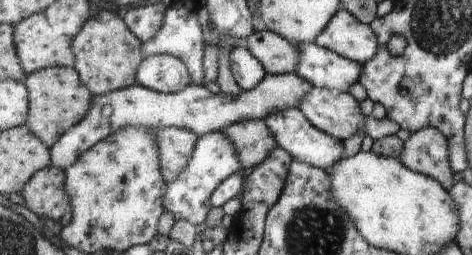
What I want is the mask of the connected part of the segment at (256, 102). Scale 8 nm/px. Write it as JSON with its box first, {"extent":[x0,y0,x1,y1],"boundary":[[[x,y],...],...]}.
{"extent":[52,73,313,171],"boundary":[[[267,73],[266,78],[249,91],[240,91],[238,96],[231,97],[226,93],[212,93],[202,85],[192,84],[175,93],[161,93],[136,84],[109,92],[106,95],[94,95],[92,108],[80,123],[67,130],[52,147],[52,164],[65,171],[83,152],[90,150],[101,140],[108,138],[113,132],[125,126],[182,127],[202,137],[208,133],[224,131],[236,123],[245,120],[265,120],[278,111],[289,108],[300,108],[305,96],[313,87],[310,82],[296,73]]]}

